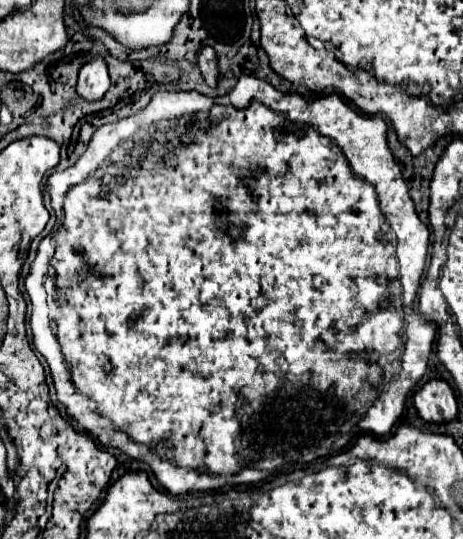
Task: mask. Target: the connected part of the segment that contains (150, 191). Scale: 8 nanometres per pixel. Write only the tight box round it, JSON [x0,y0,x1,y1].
[25,75,437,495]

